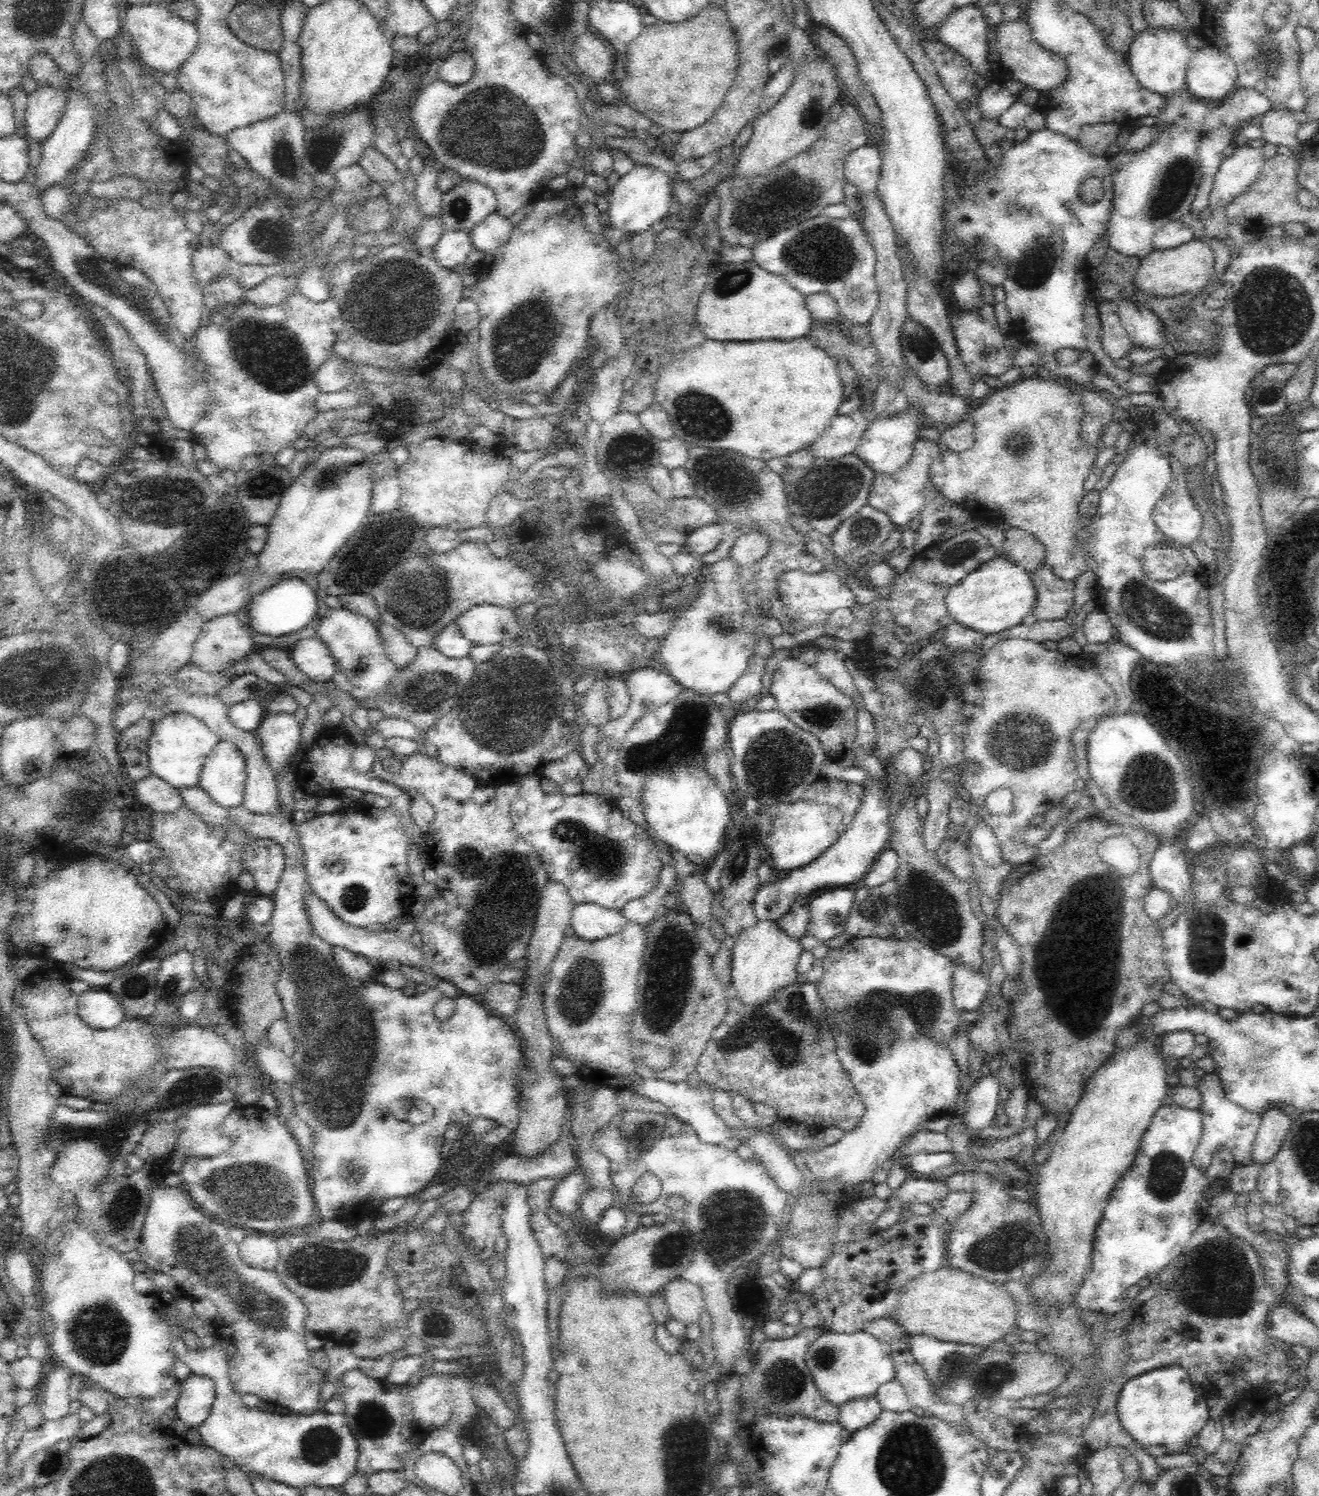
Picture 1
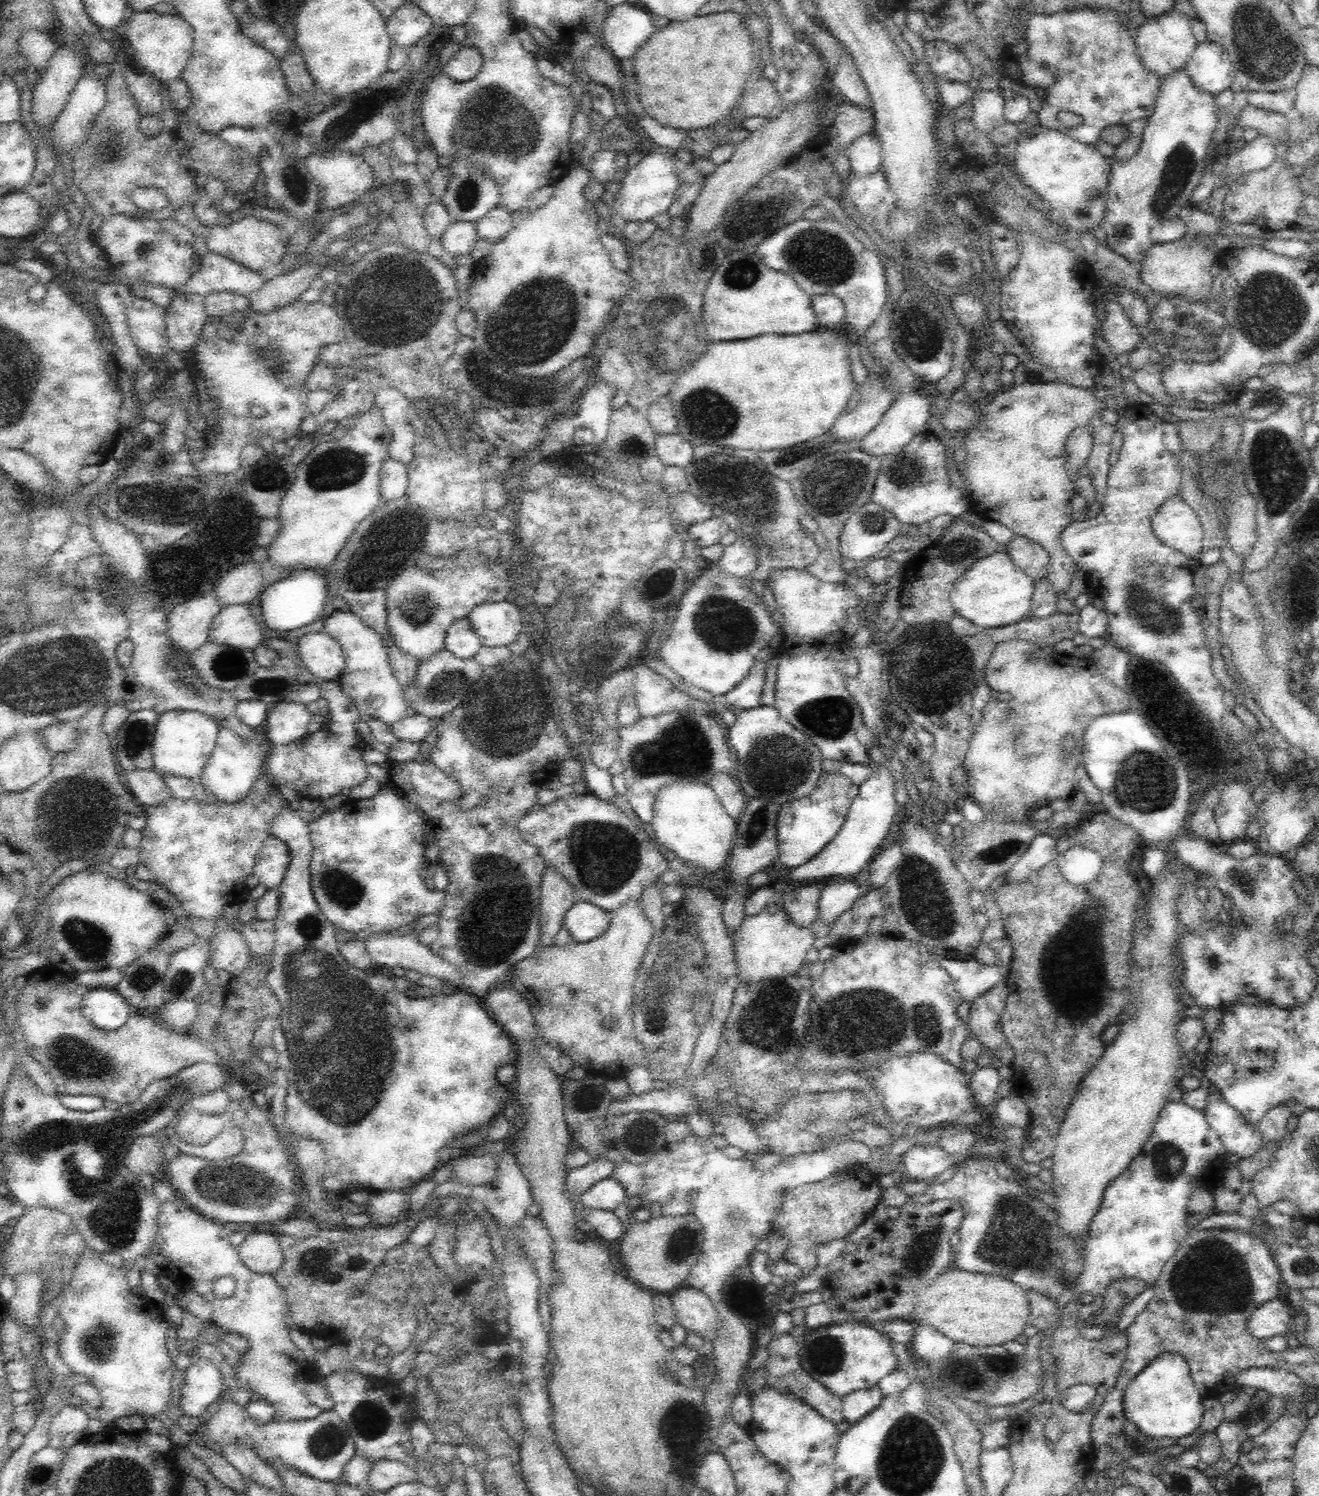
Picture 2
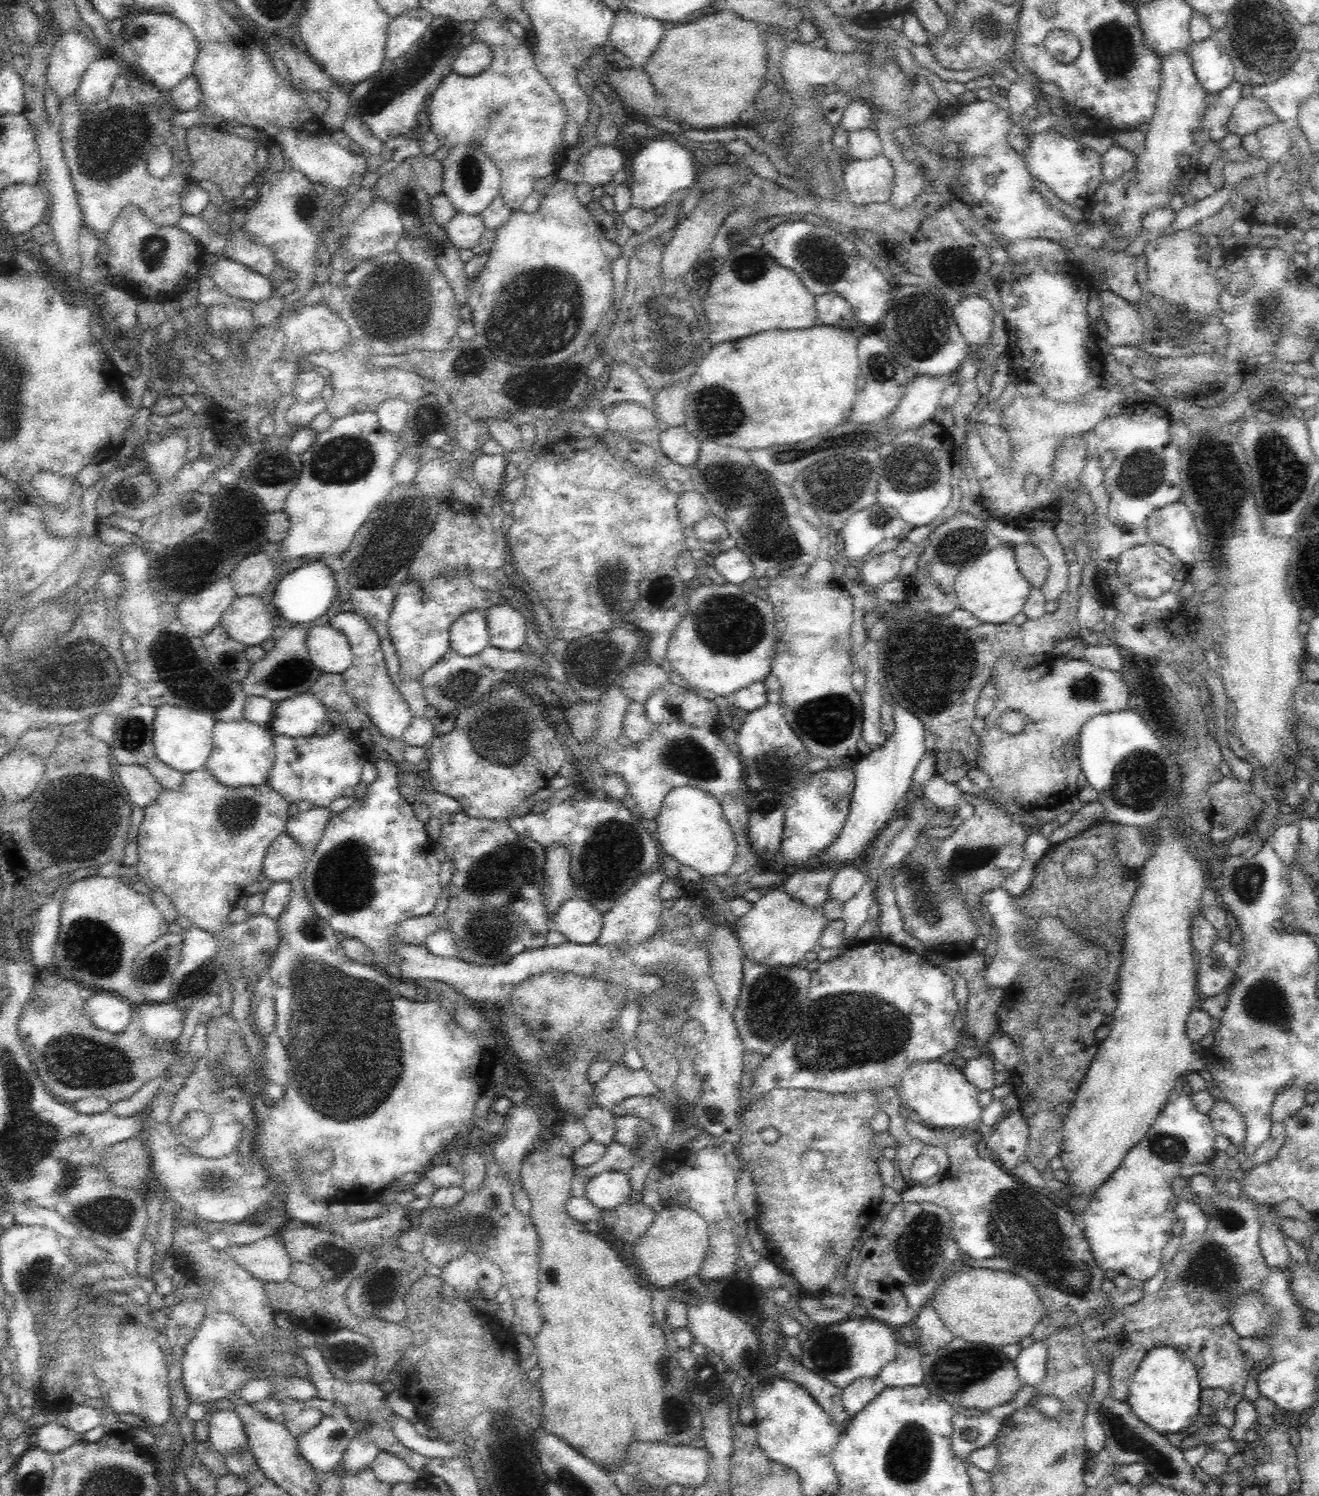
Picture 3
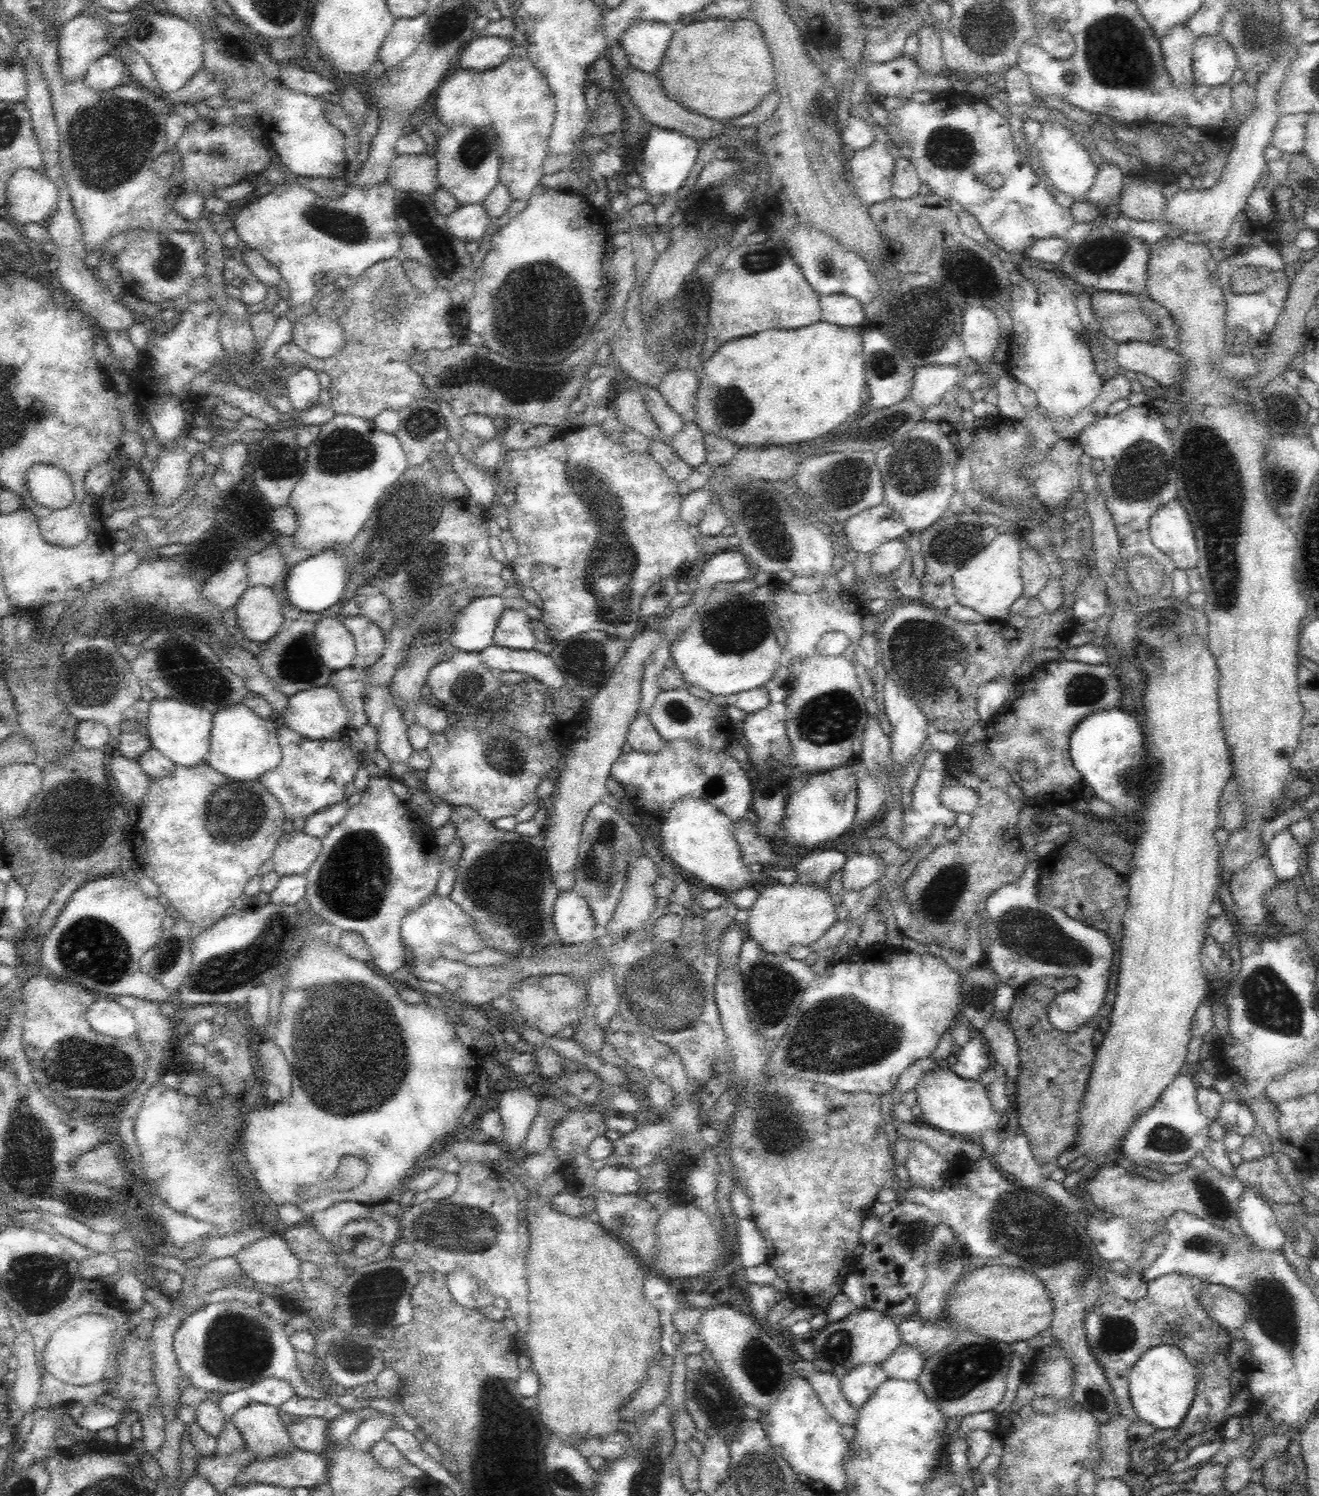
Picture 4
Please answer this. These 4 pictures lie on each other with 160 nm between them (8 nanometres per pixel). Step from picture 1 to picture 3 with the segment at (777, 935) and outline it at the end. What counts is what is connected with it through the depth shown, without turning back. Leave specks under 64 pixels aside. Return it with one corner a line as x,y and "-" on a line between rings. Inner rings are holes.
779,887
763,891
763,896
752,905
752,908
745,915
738,918
729,918
729,922
742,946
744,956
763,965
789,968
789,966
794,966
804,959
804,956
820,942
824,928
830,922
822,911
822,909
809,908
798,900
795,902
790,894

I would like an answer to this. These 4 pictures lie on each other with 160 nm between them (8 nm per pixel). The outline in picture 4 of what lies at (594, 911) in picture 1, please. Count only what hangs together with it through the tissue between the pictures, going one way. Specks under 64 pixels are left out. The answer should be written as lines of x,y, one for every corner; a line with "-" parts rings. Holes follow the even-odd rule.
573,890
559,892
553,924
559,943
564,946
593,943
607,934
605,928
596,923
586,900

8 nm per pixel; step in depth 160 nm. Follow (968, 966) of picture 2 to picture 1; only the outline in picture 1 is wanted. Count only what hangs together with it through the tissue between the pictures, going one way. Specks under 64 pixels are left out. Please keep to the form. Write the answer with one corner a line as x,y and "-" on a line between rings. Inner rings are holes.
956,966
953,972
953,998
956,1011
980,1012
980,1006
987,1001
988,987
990,986
989,975
983,976
966,966

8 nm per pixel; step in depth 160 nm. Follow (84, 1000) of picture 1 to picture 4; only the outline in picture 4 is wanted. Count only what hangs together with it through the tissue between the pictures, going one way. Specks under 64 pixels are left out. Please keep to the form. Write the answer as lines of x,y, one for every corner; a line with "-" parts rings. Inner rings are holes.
96,1000
87,1009
90,1026
112,1038
135,1038
136,1021
129,1009
114,1000

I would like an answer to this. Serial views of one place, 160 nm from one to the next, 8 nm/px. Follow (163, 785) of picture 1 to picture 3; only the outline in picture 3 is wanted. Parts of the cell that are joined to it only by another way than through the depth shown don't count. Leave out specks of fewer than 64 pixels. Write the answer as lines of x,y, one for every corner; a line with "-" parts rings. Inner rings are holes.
120,765
117,770
124,788
128,791
132,804
146,808
154,803
164,789
146,765

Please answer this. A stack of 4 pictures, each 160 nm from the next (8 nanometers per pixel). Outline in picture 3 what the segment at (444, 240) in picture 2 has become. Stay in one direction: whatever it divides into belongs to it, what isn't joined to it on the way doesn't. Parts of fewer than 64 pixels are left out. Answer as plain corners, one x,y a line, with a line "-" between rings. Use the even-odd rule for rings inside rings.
457,212
445,226
450,242
460,250
477,246
485,228
486,225
480,213
460,214

